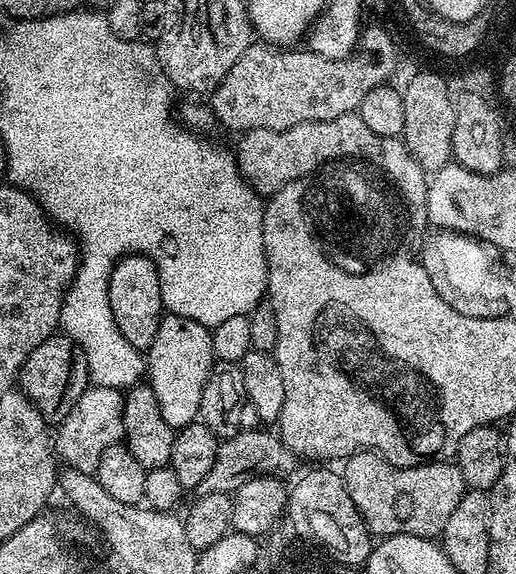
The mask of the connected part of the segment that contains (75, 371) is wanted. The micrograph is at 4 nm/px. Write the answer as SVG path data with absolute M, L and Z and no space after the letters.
M52 334L48 340L41 342L41 346L31 351L29 358L25 358L17 384L23 395L43 415L44 421L58 426L69 414L69 410L73 410L80 391L88 387L87 359L69 337Z

